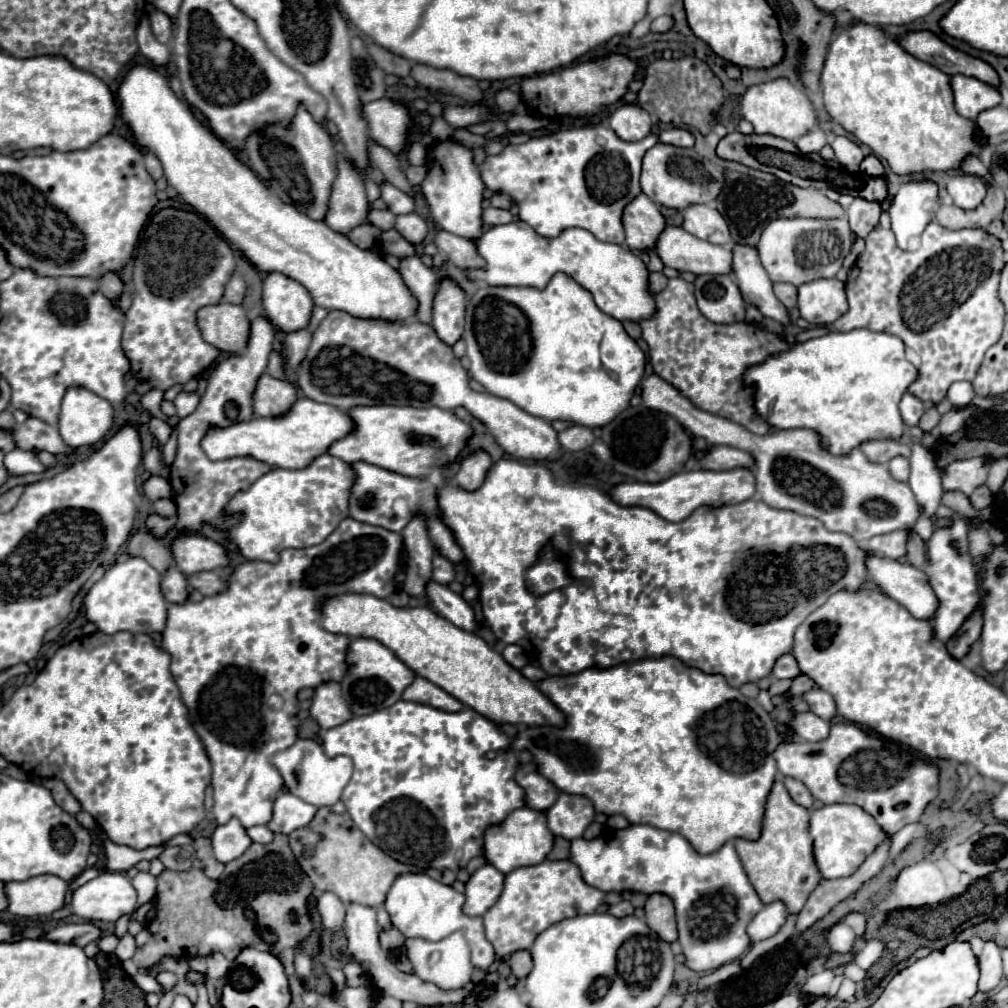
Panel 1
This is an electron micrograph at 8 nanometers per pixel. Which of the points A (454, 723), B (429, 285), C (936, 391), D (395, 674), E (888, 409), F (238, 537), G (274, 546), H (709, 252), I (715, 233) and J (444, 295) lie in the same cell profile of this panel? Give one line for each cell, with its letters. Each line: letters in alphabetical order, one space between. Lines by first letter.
A
B
C
D
E
F G
H
I
J

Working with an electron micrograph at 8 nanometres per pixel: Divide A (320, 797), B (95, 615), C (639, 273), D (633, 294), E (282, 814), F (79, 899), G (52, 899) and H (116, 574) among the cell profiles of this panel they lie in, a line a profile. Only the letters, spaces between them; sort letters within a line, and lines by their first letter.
A
B H
C D
E
F
G

